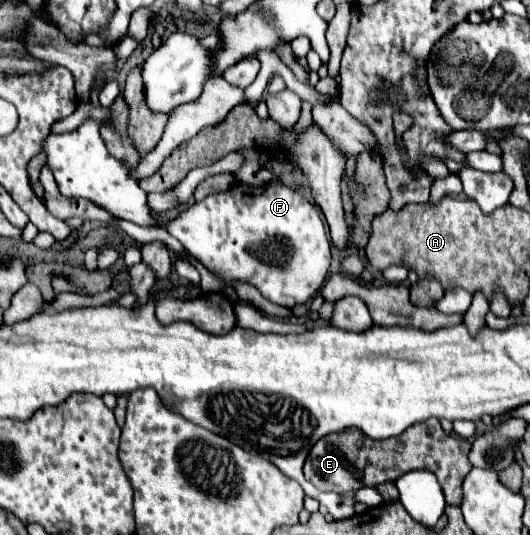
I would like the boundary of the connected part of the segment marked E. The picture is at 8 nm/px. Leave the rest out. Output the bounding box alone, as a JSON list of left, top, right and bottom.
[303,419,473,507]

